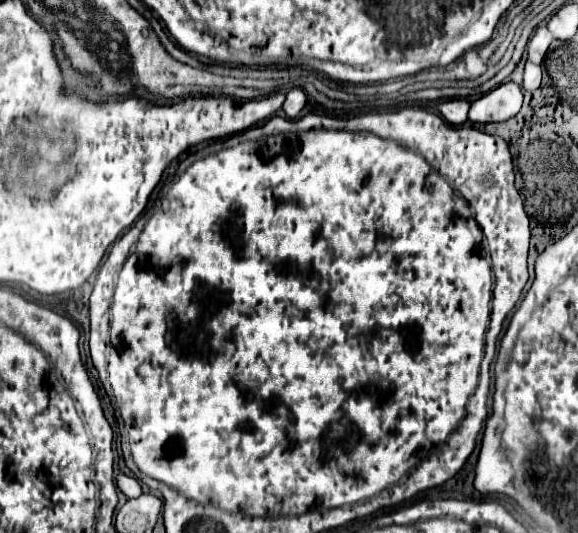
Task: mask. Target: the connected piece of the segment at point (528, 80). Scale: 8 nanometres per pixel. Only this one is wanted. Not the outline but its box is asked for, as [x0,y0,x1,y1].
[524,61,542,91]

